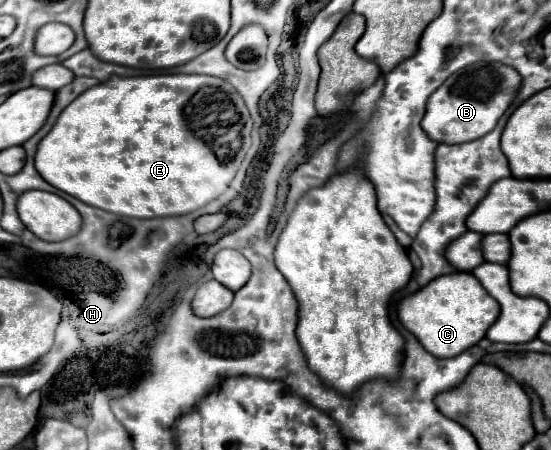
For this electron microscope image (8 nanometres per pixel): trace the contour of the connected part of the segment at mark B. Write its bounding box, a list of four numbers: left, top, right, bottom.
[422,62,522,144]

